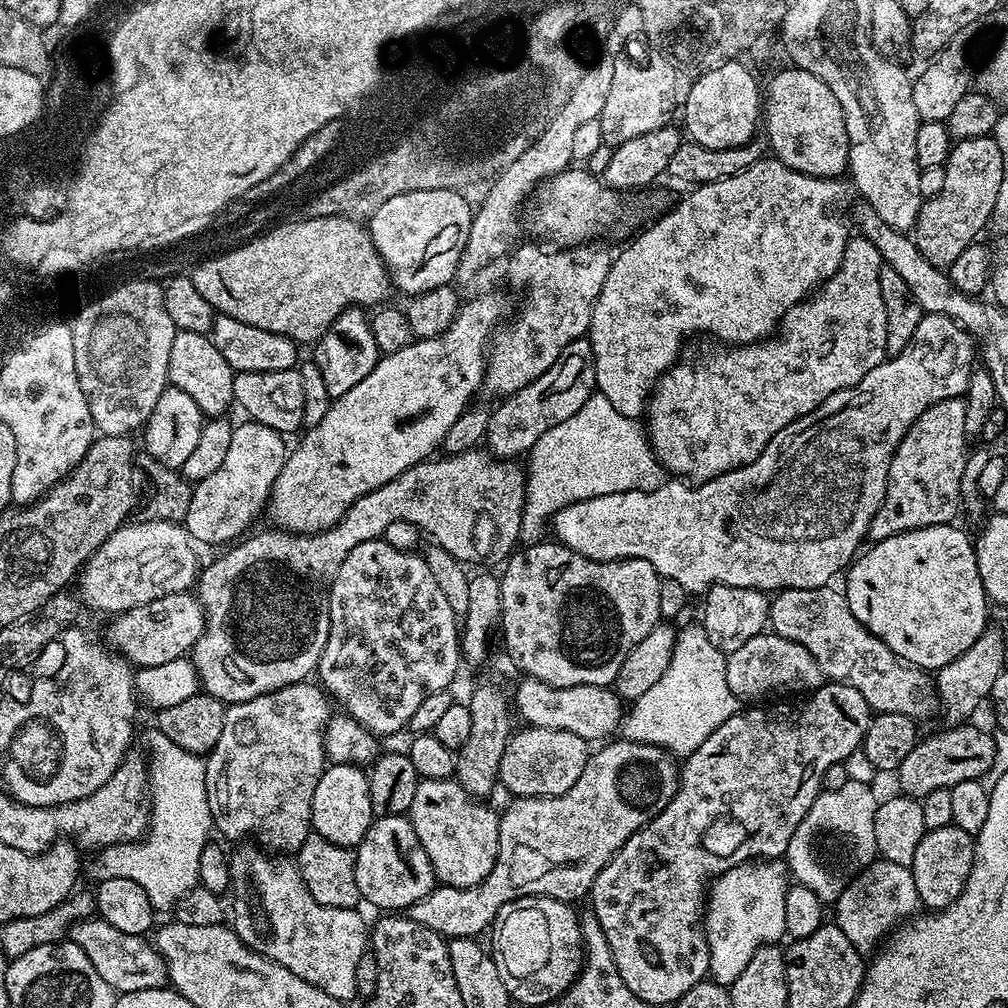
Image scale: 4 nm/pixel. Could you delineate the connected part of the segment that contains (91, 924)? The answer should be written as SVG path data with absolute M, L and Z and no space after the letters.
M99 918L80 920L70 930L73 944L82 946L82 954L90 958L90 966L102 974L102 982L106 982L117 994L163 988L168 984L168 969L163 959L151 943L147 944L144 936L122 934L122 930L114 930L110 922Z

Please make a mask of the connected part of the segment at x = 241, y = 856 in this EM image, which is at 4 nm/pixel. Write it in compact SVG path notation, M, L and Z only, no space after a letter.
M244 842L235 853L231 853L228 865L232 886L231 895L236 895L230 904L230 924L246 947L268 957L275 964L286 966L290 974L298 974L298 978L306 978L318 990L326 990L341 1002L348 1002L356 996L354 974L358 971L358 962L366 954L370 944L370 928L364 925L356 908L335 908L322 906L314 902L310 890L306 890L306 882L302 882L302 874L296 868L292 858L276 858L271 860L264 852L259 852L254 845Z

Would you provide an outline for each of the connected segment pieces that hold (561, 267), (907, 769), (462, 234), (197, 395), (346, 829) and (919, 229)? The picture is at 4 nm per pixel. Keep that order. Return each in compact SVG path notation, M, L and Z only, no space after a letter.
M600 242L578 244L574 248L553 250L551 247L539 248L536 244L524 244L513 247L509 255L509 272L507 283L524 291L524 301L520 304L520 313L516 321L507 328L501 327L495 333L490 344L490 351L484 365L483 391L488 391L495 398L503 398L522 390L522 386L530 386L534 378L546 374L554 362L558 362L558 354L570 346L570 342L587 337L590 318L594 310L594 302L602 290L602 282L606 282L606 274L610 274L614 256L600 245Z
M972 722L945 727L945 732L917 739L914 750L906 754L898 770L899 791L905 796L923 798L930 790L953 788L958 782L979 780L990 770L996 754L995 738L991 731L975 728Z
M454 189L414 190L410 193L396 194L387 199L374 216L366 221L366 227L378 254L382 258L384 267L388 270L391 283L396 284L402 291L408 292L409 297L418 296L422 292L429 292L435 288L442 288L453 283L456 267L470 234L473 218L473 205L463 191Z
M177 331L174 346L170 346L168 383L171 387L190 394L205 417L223 417L227 413L224 411L233 407L234 373L230 362L226 362L226 358L218 354L218 346L214 346L211 335Z
M329 763L322 778L318 778L318 786L314 786L312 832L326 838L326 842L355 849L367 834L373 819L368 772L355 764Z
M995 135L955 141L948 155L948 161L944 163L944 173L946 178L942 182L942 190L938 190L938 194L927 197L921 203L914 239L918 250L922 250L922 258L926 258L926 262L947 270L954 262L954 258L958 258L958 254L966 250L966 246L977 243L979 236L976 235L983 228L989 227L994 202L998 202L998 194L1002 192L1002 178L1006 174L1006 166L1002 162L1002 150L998 150Z

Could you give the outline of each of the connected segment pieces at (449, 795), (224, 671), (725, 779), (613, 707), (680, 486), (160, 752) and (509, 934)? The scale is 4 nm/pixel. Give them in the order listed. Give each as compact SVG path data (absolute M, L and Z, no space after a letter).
M454 778L420 781L406 815L440 884L469 888L483 882L486 874L494 870L500 849L500 817L484 804L487 803L466 794Z
M484 450L441 457L441 460L424 460L398 474L398 478L386 482L386 486L358 498L358 502L346 510L344 517L325 532L260 532L257 536L249 535L233 543L224 550L229 552L222 553L213 564L205 568L203 565L198 576L198 599L204 608L204 633L190 653L192 665L200 676L201 689L227 706L307 681L311 677L308 675L319 669L322 650L326 646L330 630L326 593L331 589L333 578L354 546L381 539L386 526L392 522L405 520L415 525L425 537L432 536L428 538L465 565L480 564L483 560L503 565L520 540L525 469L521 465L519 468L515 459L493 458Z
M825 682L816 691L807 693L801 700L804 701L794 705L793 708L788 704L780 704L777 708L748 706L739 714L722 722L722 726L718 726L718 730L714 730L714 734L710 734L710 738L706 738L706 742L702 742L702 746L698 746L698 750L691 752L683 761L678 772L676 792L670 798L668 805L650 823L639 828L616 851L614 858L610 858L610 862L606 862L606 866L598 874L598 878L594 878L590 893L591 911L602 926L602 934L606 934L606 942L610 942L610 954L614 958L614 966L618 966L618 974L622 978L622 982L626 982L626 986L630 986L630 990L650 1006L675 1005L676 1000L682 998L682 994L686 994L686 990L690 990L690 986L698 986L698 982L702 982L709 975L710 954L704 933L702 913L706 903L706 885L709 883L710 877L713 874L724 872L727 868L737 868L739 864L755 862L761 858L783 857L785 855L783 852L789 851L794 830L798 830L798 826L806 818L810 806L814 806L814 802L820 797L827 771L835 764L844 762L864 743L864 732L868 729L870 709L866 698L862 698L862 694L858 694L858 690L854 690L854 686Z
M521 679L516 688L514 712L524 719L525 725L533 728L549 728L550 730L570 730L570 734L578 734L578 738L595 742L611 737L621 727L621 720L626 715L625 705L611 687L603 684L583 684L582 686L566 686L555 688L540 680Z
M929 312L922 318L922 322L918 322L918 330L914 330L914 338L910 338L910 346L906 346L906 350L902 350L898 355L885 359L884 363L878 365L874 370L870 370L870 374L866 374L866 378L862 378L862 382L858 382L854 387L847 388L841 392L836 392L830 398L826 398L824 404L820 404L814 411L805 416L799 416L794 422L790 422L782 430L778 430L778 434L774 434L774 438L770 438L770 442L766 446L766 450L762 450L762 454L758 454L758 458L754 458L754 462L749 464L743 464L741 468L735 468L730 470L726 474L716 476L713 480L706 480L700 483L685 482L679 478L668 478L665 479L663 484L660 484L652 492L623 492L622 494L602 494L598 498L590 498L589 500L583 500L582 502L576 502L570 506L558 510L556 515L552 517L550 521L550 532L553 532L558 539L561 540L563 547L567 551L578 555L585 556L591 560L645 560L650 562L650 566L654 566L654 570L661 576L661 578L674 579L679 585L684 586L688 594L694 594L694 592L700 592L699 594L707 593L709 588L713 588L715 584L721 584L722 586L734 586L735 588L759 588L769 594L775 593L777 590L783 590L785 588L826 588L833 583L832 579L836 575L843 573L845 569L851 565L852 561L856 559L858 555L858 549L865 543L868 527L870 522L874 518L874 514L880 509L880 503L884 501L884 495L888 493L888 471L890 470L890 462L894 458L896 453L896 447L902 442L902 438L906 434L906 430L916 419L921 416L926 410L930 410L930 406L934 406L938 402L943 400L954 400L963 397L965 390L968 388L968 379L971 378L974 371L974 363L972 364L972 344L974 348L974 337L964 329L957 322L957 320L951 320L949 316L943 316L942 314L934 314Z
M152 726L144 736L144 744L152 751L152 760L147 761L148 765L148 794L150 797L150 819L148 821L148 831L145 832L143 840L133 842L130 844L112 844L109 848L103 849L99 853L100 856L96 860L96 877L97 881L109 880L110 878L130 878L138 886L142 886L142 890L146 894L146 898L150 898L153 909L160 910L160 908L168 908L168 910L175 909L176 902L183 898L183 896L193 887L198 884L198 866L202 858L202 850L208 843L210 843L210 836L214 828L214 821L212 818L212 811L210 810L210 802L206 794L206 766L204 765L205 757L195 756L186 750L182 750L182 746L174 746L174 742L170 742L170 738L166 738L166 734L162 734L159 728Z
M520 896L498 910L495 925L490 932L490 951L498 966L502 986L506 986L509 997L515 1003L517 1000L520 1004L542 1006L564 995L580 975L580 969L584 967L584 935L580 929L580 916L572 908L575 907L571 903L549 896Z

